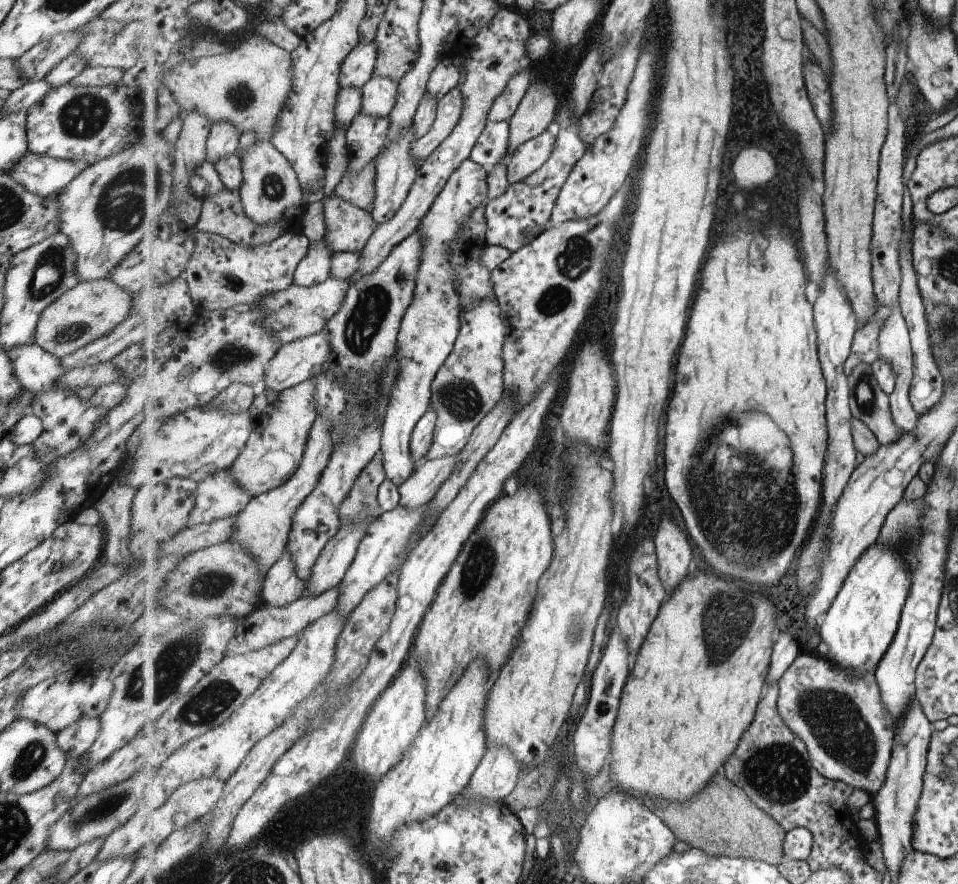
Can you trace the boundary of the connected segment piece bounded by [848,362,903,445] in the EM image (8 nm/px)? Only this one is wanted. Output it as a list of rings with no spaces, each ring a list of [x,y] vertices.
[[[857,364],[848,375],[848,381],[852,389],[850,407],[853,417],[865,422],[881,445],[898,441],[903,432],[893,420],[890,394],[881,388],[872,364]]]

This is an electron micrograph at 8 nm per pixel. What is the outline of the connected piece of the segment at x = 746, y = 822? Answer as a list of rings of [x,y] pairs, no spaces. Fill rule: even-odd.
[[[723,770],[690,804],[675,802],[675,805],[659,808],[657,814],[676,833],[678,840],[703,849],[710,855],[757,859],[772,865],[789,860],[785,854],[785,837],[789,832],[759,808],[742,788],[734,785]]]

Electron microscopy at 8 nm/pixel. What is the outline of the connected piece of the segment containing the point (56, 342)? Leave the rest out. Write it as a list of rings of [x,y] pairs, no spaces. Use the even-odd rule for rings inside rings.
[[[107,278],[78,282],[39,313],[32,342],[60,359],[107,334],[128,315],[131,305],[132,296]]]

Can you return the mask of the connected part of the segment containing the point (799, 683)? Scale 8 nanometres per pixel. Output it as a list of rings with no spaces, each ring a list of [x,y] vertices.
[[[801,653],[781,677],[778,711],[784,723],[807,745],[813,766],[827,778],[865,789],[875,796],[886,779],[896,738],[896,718],[882,698],[880,684],[873,671],[854,673],[816,653]]]

